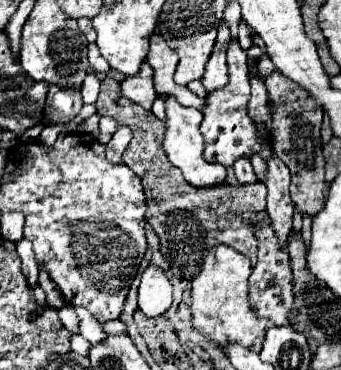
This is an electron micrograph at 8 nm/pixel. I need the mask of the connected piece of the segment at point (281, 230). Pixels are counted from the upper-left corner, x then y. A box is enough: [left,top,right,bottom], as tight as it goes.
[264,159,294,249]

